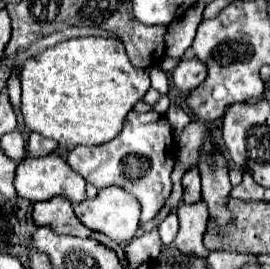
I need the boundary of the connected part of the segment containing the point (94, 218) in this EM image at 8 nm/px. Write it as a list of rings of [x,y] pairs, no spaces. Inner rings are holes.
[[[104,187],[94,199],[78,203],[74,213],[92,231],[100,231],[116,243],[126,243],[136,235],[140,203],[122,187]]]

